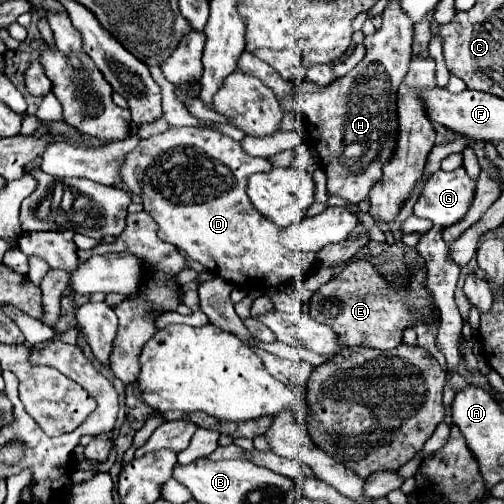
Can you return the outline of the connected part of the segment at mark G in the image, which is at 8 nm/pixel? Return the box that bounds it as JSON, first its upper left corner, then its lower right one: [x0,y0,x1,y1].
[413,166,477,226]

